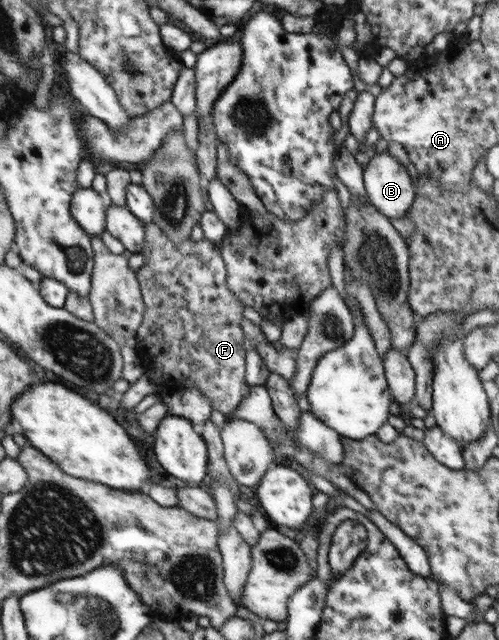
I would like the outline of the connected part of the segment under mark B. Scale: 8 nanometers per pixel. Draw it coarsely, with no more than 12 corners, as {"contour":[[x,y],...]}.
{"contour":[[388,152],[363,170],[371,204],[403,218],[416,190],[408,170]]}

